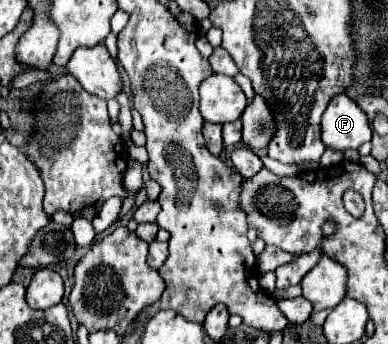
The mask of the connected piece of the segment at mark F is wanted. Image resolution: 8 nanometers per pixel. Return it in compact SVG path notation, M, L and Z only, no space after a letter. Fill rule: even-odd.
M346 94L330 100L322 116L322 142L336 150L358 148L372 138L366 114Z

